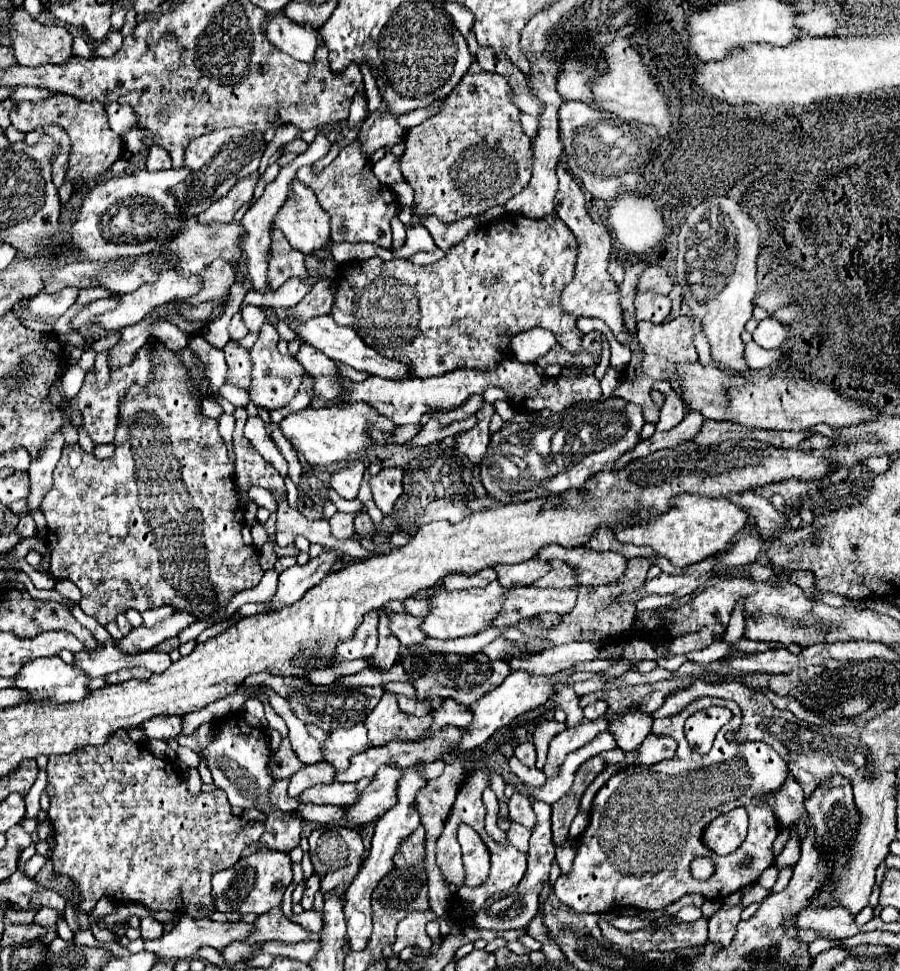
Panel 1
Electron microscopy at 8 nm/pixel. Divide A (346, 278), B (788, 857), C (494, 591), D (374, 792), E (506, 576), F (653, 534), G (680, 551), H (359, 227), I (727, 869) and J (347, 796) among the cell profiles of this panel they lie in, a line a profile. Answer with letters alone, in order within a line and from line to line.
A
B
C
D
E
F G
H
I
J

